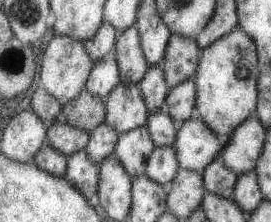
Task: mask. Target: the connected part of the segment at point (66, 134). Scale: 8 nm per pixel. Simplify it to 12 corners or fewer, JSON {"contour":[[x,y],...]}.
{"contour":[[61,118],[48,123],[46,144],[65,157],[84,149],[88,133]]}

